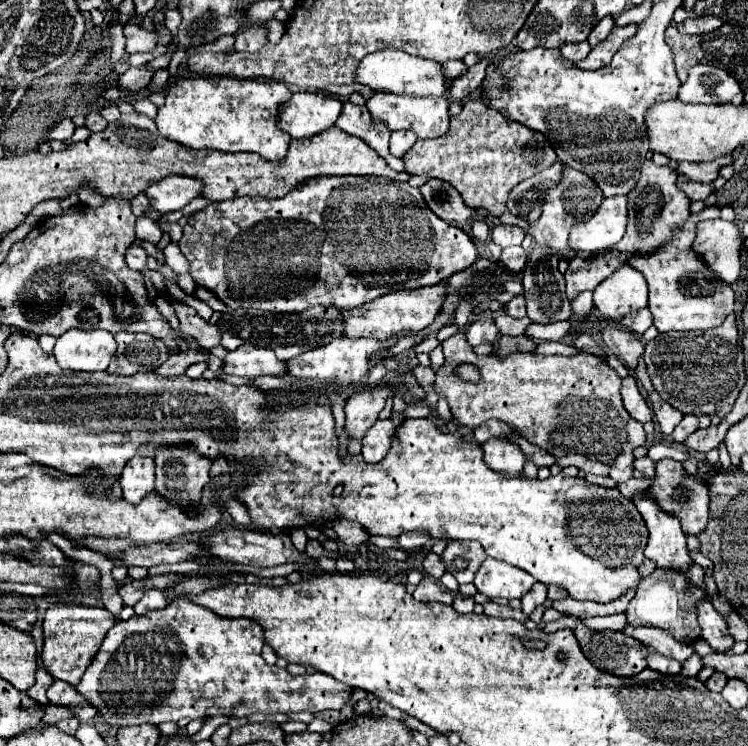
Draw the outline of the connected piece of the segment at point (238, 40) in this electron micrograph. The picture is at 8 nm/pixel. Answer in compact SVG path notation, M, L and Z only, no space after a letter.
M247 25L235 35L235 51L255 53L267 43L267 29L263 25Z

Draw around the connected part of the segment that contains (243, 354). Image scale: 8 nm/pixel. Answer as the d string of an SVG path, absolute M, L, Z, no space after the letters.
M245 343L239 349L227 353L223 359L223 373L247 379L261 375L285 375L285 361L279 361L271 349Z

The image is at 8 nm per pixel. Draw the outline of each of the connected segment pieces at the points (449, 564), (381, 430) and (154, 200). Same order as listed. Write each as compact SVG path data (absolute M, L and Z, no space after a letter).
M449 541L441 553L445 571L451 573L459 583L471 583L485 559L487 555L477 541Z
M377 419L373 423L373 427L365 433L363 437L363 455L367 463L379 463L379 459L383 459L391 447L391 437L393 437L395 425L391 419Z
M171 175L167 179L161 179L159 183L153 183L145 195L149 197L149 203L159 213L171 213L181 207L185 207L191 199L195 199L201 191L201 183L197 179Z

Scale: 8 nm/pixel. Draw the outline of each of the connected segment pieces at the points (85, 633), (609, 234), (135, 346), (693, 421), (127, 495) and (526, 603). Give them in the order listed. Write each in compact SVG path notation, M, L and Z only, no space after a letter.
M53 605L45 611L43 631L45 645L41 653L41 661L51 677L67 681L69 685L77 685L85 669L91 665L97 655L101 641L107 631L115 625L115 617L103 607L85 607L85 605Z
M623 195L607 197L607 199L603 199L603 203L597 207L597 211L587 221L573 225L573 229L569 233L569 249L573 253L589 251L591 255L597 251L605 251L623 237L625 225L627 225L627 199Z
M117 333L117 351L107 367L111 375L135 375L155 371L169 357L169 349L161 339L145 333Z
M685 415L683 421L675 427L675 431L673 431L671 435L673 435L673 439L675 439L677 443L685 443L685 439L687 439L691 433L695 433L697 429L699 429L699 419L697 419L695 415Z
M135 457L131 459L121 475L121 487L123 487L123 499L127 503L137 505L145 495L153 491L155 483L155 463L153 459Z
M535 583L533 589L521 599L523 601L523 613L529 615L537 605L543 605L545 599L547 599L547 585L545 583Z

